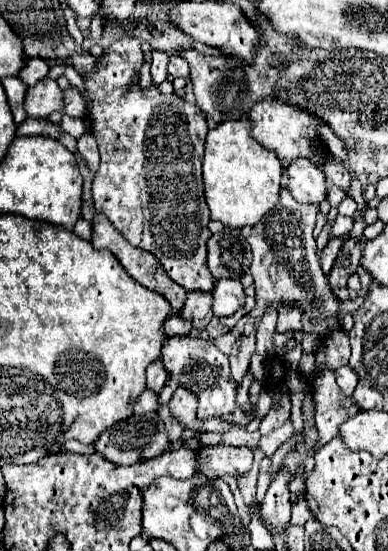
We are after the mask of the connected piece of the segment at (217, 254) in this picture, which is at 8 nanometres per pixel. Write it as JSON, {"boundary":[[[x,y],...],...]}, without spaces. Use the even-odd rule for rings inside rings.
{"boundary":[[[224,228],[222,232],[216,232],[208,238],[208,268],[216,280],[240,278],[244,272],[248,272],[250,262],[252,262],[252,250],[250,244],[240,234],[240,228]]]}

